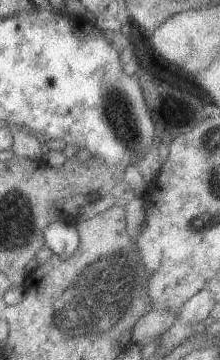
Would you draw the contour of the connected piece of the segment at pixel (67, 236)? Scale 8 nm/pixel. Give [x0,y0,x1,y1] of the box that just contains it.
[42,221,80,259]

